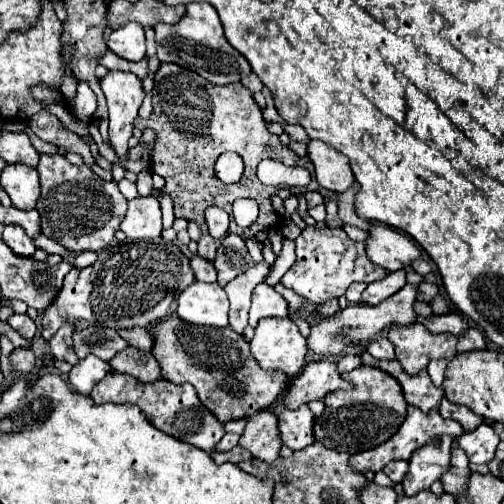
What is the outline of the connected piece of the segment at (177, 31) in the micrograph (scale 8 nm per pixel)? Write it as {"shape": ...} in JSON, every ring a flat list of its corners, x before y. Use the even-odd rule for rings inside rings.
{"shape":[[189,3,185,17,175,25,157,23,155,43,157,43,157,57,161,61,187,67,215,85,235,83,241,81,241,77,253,73,249,61,241,53,237,53,237,49,231,47,231,43,225,39,219,15,209,3]]}

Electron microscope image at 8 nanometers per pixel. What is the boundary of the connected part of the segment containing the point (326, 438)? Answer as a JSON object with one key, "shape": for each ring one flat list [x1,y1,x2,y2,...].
{"shape":[[359,367,351,373,343,373,355,387,349,391,333,391,327,395,325,413,315,421,315,439,329,449,345,453,361,453,385,443,397,433,397,427,407,419,407,403,401,385,385,371,377,367]]}

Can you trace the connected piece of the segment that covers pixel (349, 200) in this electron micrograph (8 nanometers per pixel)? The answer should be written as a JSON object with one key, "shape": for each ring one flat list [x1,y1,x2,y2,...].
{"shape":[[357,185,355,187,349,187,347,191,343,191,343,193,337,195,337,201,339,201,339,217,341,217,341,221,345,225,355,225,359,229,369,231,369,227,373,227,373,223,355,215,355,207,353,207,355,193,357,193]]}

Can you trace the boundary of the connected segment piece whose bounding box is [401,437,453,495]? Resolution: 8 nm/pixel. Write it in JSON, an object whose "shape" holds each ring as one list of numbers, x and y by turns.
{"shape":[[445,437,441,443,429,443,413,453,409,459,409,471,401,481,405,495,415,495,429,489,445,471,449,471,451,441,453,439]]}

